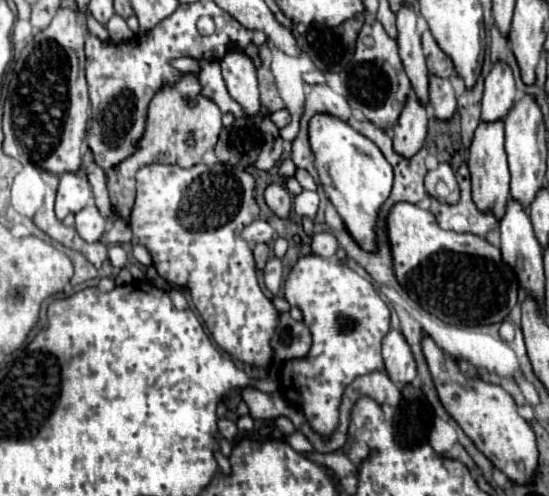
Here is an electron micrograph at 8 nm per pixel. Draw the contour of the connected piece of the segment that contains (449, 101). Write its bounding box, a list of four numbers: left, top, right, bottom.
[429,76,457,120]

